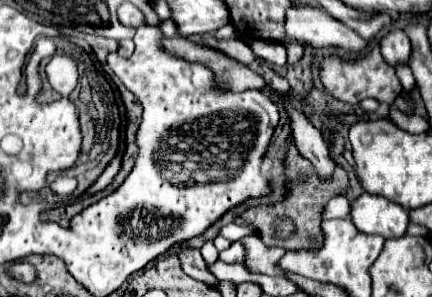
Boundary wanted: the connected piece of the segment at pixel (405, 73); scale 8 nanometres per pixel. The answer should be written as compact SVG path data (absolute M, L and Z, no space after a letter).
M399 65L395 68L396 74L403 86L403 89L411 93L415 87L415 79L413 77L412 70L408 65Z

